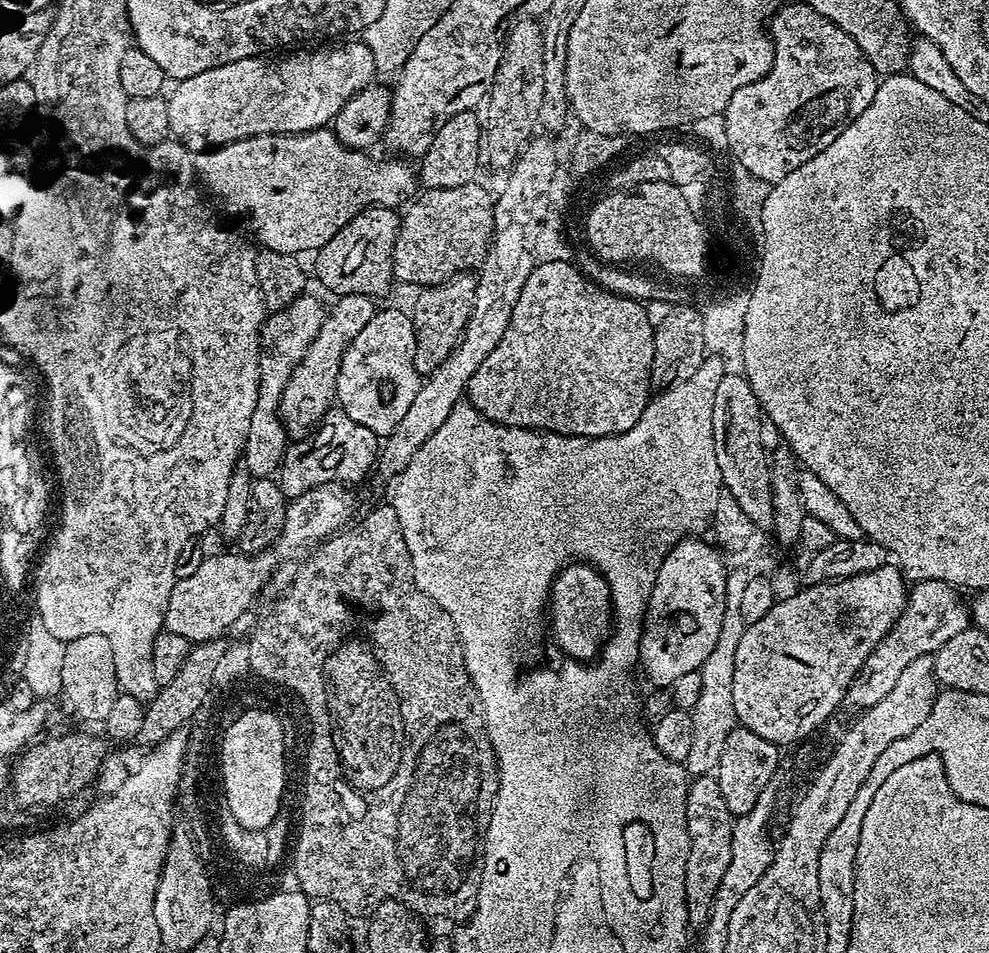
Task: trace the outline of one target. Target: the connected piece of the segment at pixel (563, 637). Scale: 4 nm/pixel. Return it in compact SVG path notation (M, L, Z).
M576 562L571 566L562 569L556 575L552 582L550 593L550 636L556 639L558 647L564 651L563 655L569 660L579 660L581 662L590 662L592 670L592 661L601 655L602 649L606 646L616 646L616 642L610 638L618 638L618 634L626 634L624 626L620 630L613 631L614 628L614 603L612 604L614 589L606 582L606 578L595 568L584 562Z

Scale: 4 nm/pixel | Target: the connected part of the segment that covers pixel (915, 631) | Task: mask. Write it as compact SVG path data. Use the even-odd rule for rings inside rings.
M922 580L911 585L903 612L888 632L886 638L867 656L860 668L860 675L852 680L844 695L841 713L857 717L886 697L899 679L902 670L922 655L933 655L938 649L971 627L971 609L960 600L953 585L941 580Z

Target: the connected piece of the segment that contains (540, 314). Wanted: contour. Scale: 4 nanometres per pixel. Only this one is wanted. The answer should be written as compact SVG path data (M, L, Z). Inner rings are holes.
M548 258L537 263L526 279L521 296L513 308L509 326L506 328L505 334L502 335L502 340L498 342L496 349L485 358L477 373L470 378L467 384L467 403L473 404L487 420L493 420L495 424L503 424L506 428L543 430L545 433L557 436L586 436L589 438L621 436L623 432L629 432L639 422L645 406L650 402L648 376L652 373L654 338L656 337L653 321L648 321L648 312L643 308L645 305L639 299L617 295L615 292L601 287L585 276L575 263L567 264L564 260L552 259Z

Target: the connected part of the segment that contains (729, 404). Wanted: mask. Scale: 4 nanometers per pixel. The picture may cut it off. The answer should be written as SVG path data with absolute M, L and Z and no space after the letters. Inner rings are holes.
M727 371L714 392L714 414L711 416L712 433L717 444L716 457L729 493L757 529L772 528L773 490L769 459L762 446L763 409L753 394L753 388L743 373Z

